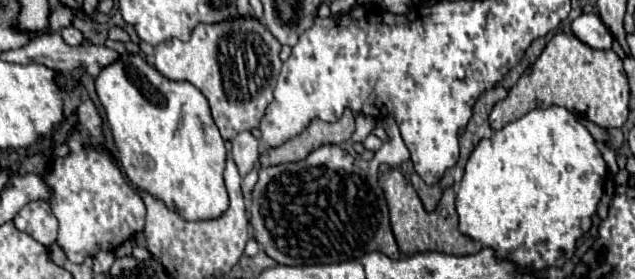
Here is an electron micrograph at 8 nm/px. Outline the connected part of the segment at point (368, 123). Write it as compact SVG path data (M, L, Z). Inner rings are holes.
M359 114L359 116L355 116L355 122L357 122L357 130L355 130L355 134L351 136L351 142L363 142L363 140L369 136L375 120L373 120L371 116L361 116L361 114Z

